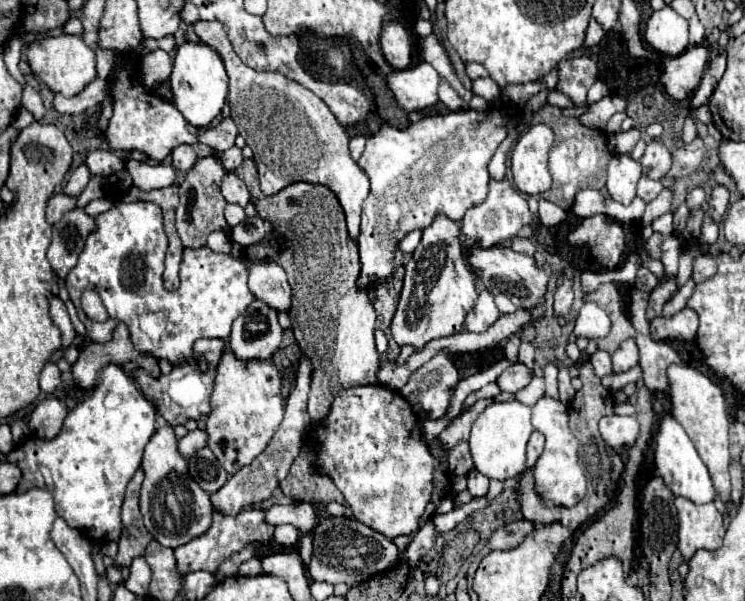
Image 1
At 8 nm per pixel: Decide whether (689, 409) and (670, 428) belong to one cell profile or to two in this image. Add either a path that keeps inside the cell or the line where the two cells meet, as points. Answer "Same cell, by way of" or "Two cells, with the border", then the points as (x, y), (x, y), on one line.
Two cells, with the border (671, 413), (680, 422), (680, 425), (684, 427), (688, 437), (694, 442), (700, 459), (702, 459), (710, 472), (710, 477), (717, 493)

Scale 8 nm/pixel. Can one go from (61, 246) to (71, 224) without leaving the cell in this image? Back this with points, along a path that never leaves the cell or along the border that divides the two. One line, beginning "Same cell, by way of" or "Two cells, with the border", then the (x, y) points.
Same cell, by way of (66, 235)

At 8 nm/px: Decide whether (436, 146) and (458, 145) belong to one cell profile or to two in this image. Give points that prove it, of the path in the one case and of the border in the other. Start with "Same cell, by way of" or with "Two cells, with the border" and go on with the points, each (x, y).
Same cell, by way of (447, 142)

